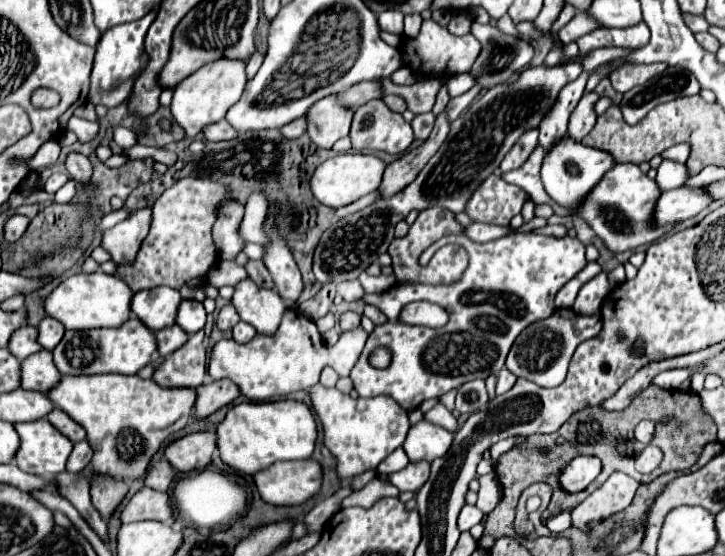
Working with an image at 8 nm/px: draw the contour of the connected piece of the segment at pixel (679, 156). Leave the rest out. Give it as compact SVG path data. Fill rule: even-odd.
M678 143L678 145L670 147L670 149L666 149L662 153L662 157L672 159L672 161L678 161L678 163L686 163L688 157L690 157L690 145L688 143Z

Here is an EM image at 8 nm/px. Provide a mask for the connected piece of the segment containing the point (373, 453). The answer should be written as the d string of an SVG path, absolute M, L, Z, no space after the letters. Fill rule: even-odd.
M320 383L312 387L310 395L324 427L324 445L336 457L336 471L342 481L350 481L354 475L378 467L390 451L404 443L410 429L408 413L398 403L392 403L392 399L352 399L350 395L344 395L338 389L326 389Z

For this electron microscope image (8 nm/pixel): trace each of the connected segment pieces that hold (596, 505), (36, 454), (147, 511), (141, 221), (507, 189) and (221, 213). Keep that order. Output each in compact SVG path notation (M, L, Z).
M612 473L602 487L598 487L592 495L588 495L576 509L572 509L572 525L584 527L590 521L606 519L618 511L622 511L634 497L638 489L638 481L626 477L624 473Z
M48 419L14 425L20 435L16 465L32 475L58 475L66 471L66 461L72 451L72 441L64 439Z
M144 487L142 491L138 491L122 511L122 523L144 521L144 519L170 521L172 517L174 517L174 509L170 505L168 493L154 491L150 487Z
M152 207L134 211L132 217L108 229L102 237L102 247L110 253L114 263L126 263L136 257L140 243L148 235L152 221Z
M490 175L490 177L476 189L476 193L472 195L472 199L468 201L468 215L470 215L474 221L480 221L480 223L510 225L510 219L512 219L514 215L521 213L526 199L528 199L528 193L526 193L524 189L506 183L502 177Z
M232 199L222 207L218 207L218 217L214 223L214 243L222 259L234 259L242 251L244 241L236 235L242 215L244 205L238 199Z

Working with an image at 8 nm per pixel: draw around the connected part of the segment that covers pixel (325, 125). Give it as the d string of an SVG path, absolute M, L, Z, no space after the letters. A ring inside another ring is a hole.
M336 95L320 99L320 103L314 103L312 111L306 113L310 139L318 147L330 149L340 137L348 135L352 113L354 109L346 109L336 103Z

